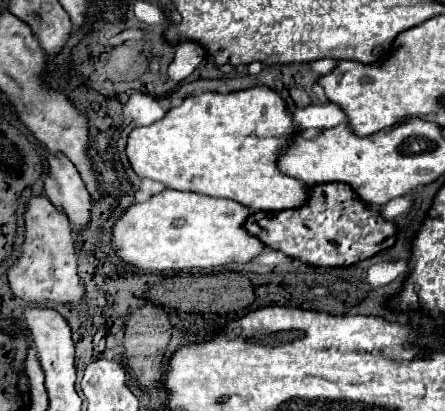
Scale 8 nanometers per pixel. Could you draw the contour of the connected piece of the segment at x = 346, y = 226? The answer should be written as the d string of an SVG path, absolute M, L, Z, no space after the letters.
M346 183L314 185L304 207L278 213L254 213L244 227L264 241L266 247L316 267L354 265L392 247L398 237L398 227L386 221L380 211L372 211L370 205L360 203L360 197Z

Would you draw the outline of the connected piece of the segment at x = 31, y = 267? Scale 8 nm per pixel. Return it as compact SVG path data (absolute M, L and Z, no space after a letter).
M32 197L26 209L26 241L22 257L8 271L12 293L28 305L42 307L48 301L62 303L70 309L84 303L86 287L78 275L78 259L72 245L72 229L68 219L46 197Z

